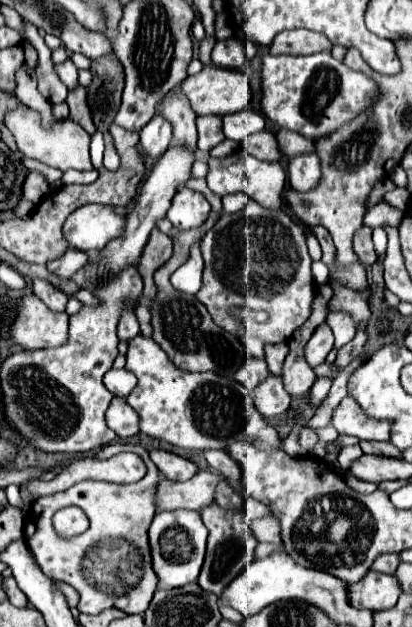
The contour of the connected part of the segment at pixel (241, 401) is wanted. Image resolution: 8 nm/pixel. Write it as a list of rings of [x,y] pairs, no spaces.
[[[136,335],[128,343],[126,369],[138,377],[136,389],[126,397],[140,415],[140,431],[184,449],[222,449],[244,439],[246,429],[246,389],[212,371],[188,373],[174,367],[154,339]]]

